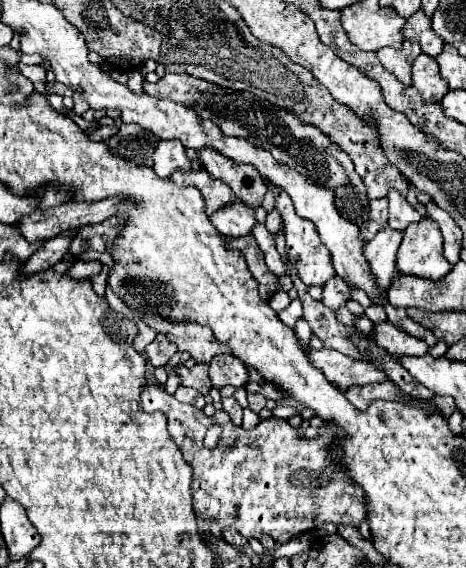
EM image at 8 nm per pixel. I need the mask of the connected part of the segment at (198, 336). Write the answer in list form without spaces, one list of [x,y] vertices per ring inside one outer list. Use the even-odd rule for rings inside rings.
[[[141,317],[149,327],[157,333],[165,333],[173,343],[177,343],[179,351],[189,351],[195,361],[211,361],[213,355],[231,353],[229,347],[221,345],[209,327],[197,323],[173,325],[171,321],[161,321],[161,317]]]

